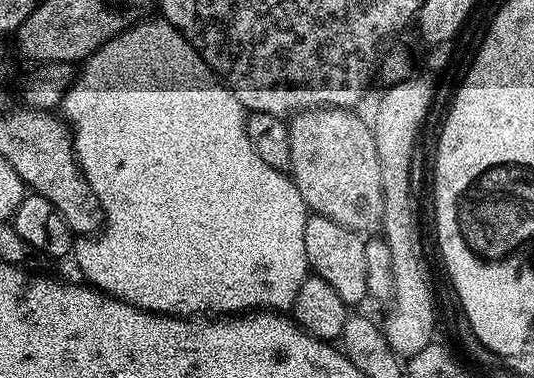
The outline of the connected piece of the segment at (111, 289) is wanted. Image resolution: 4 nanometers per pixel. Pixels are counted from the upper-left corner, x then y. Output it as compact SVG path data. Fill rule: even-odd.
M142 20L136 22L126 31L116 35L115 38L109 39L102 47L82 63L81 69L78 71L77 77L71 83L69 89L65 92L61 103L61 117L68 126L71 127L73 141L75 144L75 159L79 161L79 167L83 169L85 180L89 180L89 188L93 188L93 192L97 196L97 200L103 209L103 217L105 219L105 229L102 231L98 240L91 240L87 246L87 250L83 250L79 254L79 270L84 274L86 281L90 285L100 289L108 296L114 296L124 300L130 299L131 286L135 286L135 295L133 301L135 305L142 310L149 310L152 314L169 314L172 316L238 316L244 312L258 312L260 310L269 310L272 312L287 312L292 309L297 300L297 292L301 292L301 284L309 276L309 267L307 264L307 253L305 252L305 224L309 217L309 209L305 200L301 198L298 188L295 187L291 178L282 170L274 170L269 168L269 164L265 164L265 160L261 160L261 156L257 156L257 152L253 148L253 144L247 135L247 116L248 111L243 109L243 105L237 100L237 96L225 85L218 77L213 76L203 57L198 54L195 47L187 41L187 37L182 30L176 30L169 23L162 20L149 22L150 20Z

